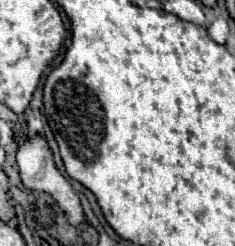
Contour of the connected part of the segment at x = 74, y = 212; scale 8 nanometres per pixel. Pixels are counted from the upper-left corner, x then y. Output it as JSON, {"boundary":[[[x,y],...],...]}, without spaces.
{"boundary":[[[36,134],[34,138],[28,138],[22,144],[20,150],[18,150],[18,154],[16,154],[16,160],[18,160],[18,168],[20,168],[20,178],[22,178],[22,182],[24,182],[26,188],[30,188],[30,190],[44,190],[44,192],[52,194],[56,198],[56,202],[60,204],[60,208],[66,212],[66,218],[68,218],[68,222],[72,226],[80,226],[86,220],[78,194],[68,184],[68,180],[56,170],[52,152],[46,148],[46,138],[42,134]]]}

